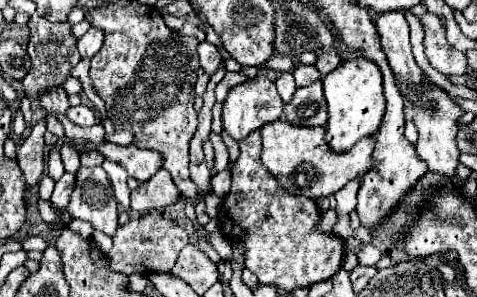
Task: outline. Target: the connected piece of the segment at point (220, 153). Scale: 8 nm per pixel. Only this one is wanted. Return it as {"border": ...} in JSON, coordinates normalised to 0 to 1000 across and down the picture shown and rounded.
{"border":[[[442,444],[438,468],[444,481],[451,512],[451,589],[476,566],[480,545],[480,519],[470,488],[463,451]]]}

